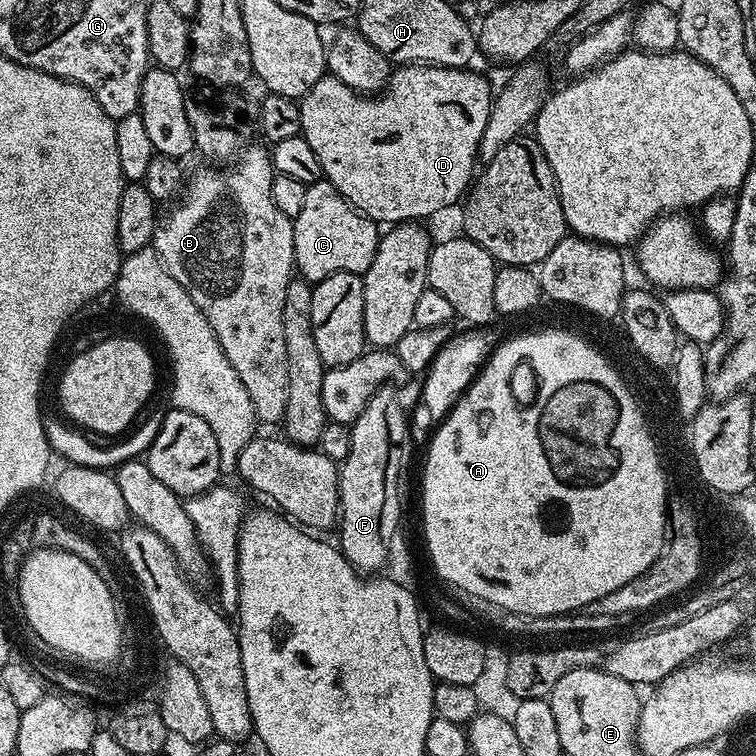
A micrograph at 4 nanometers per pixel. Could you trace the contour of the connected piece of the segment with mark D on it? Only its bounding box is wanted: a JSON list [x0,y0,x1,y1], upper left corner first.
[299,64,494,226]

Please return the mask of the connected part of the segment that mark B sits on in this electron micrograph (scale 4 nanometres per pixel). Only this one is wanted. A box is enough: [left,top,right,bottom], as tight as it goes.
[151,146,296,425]

